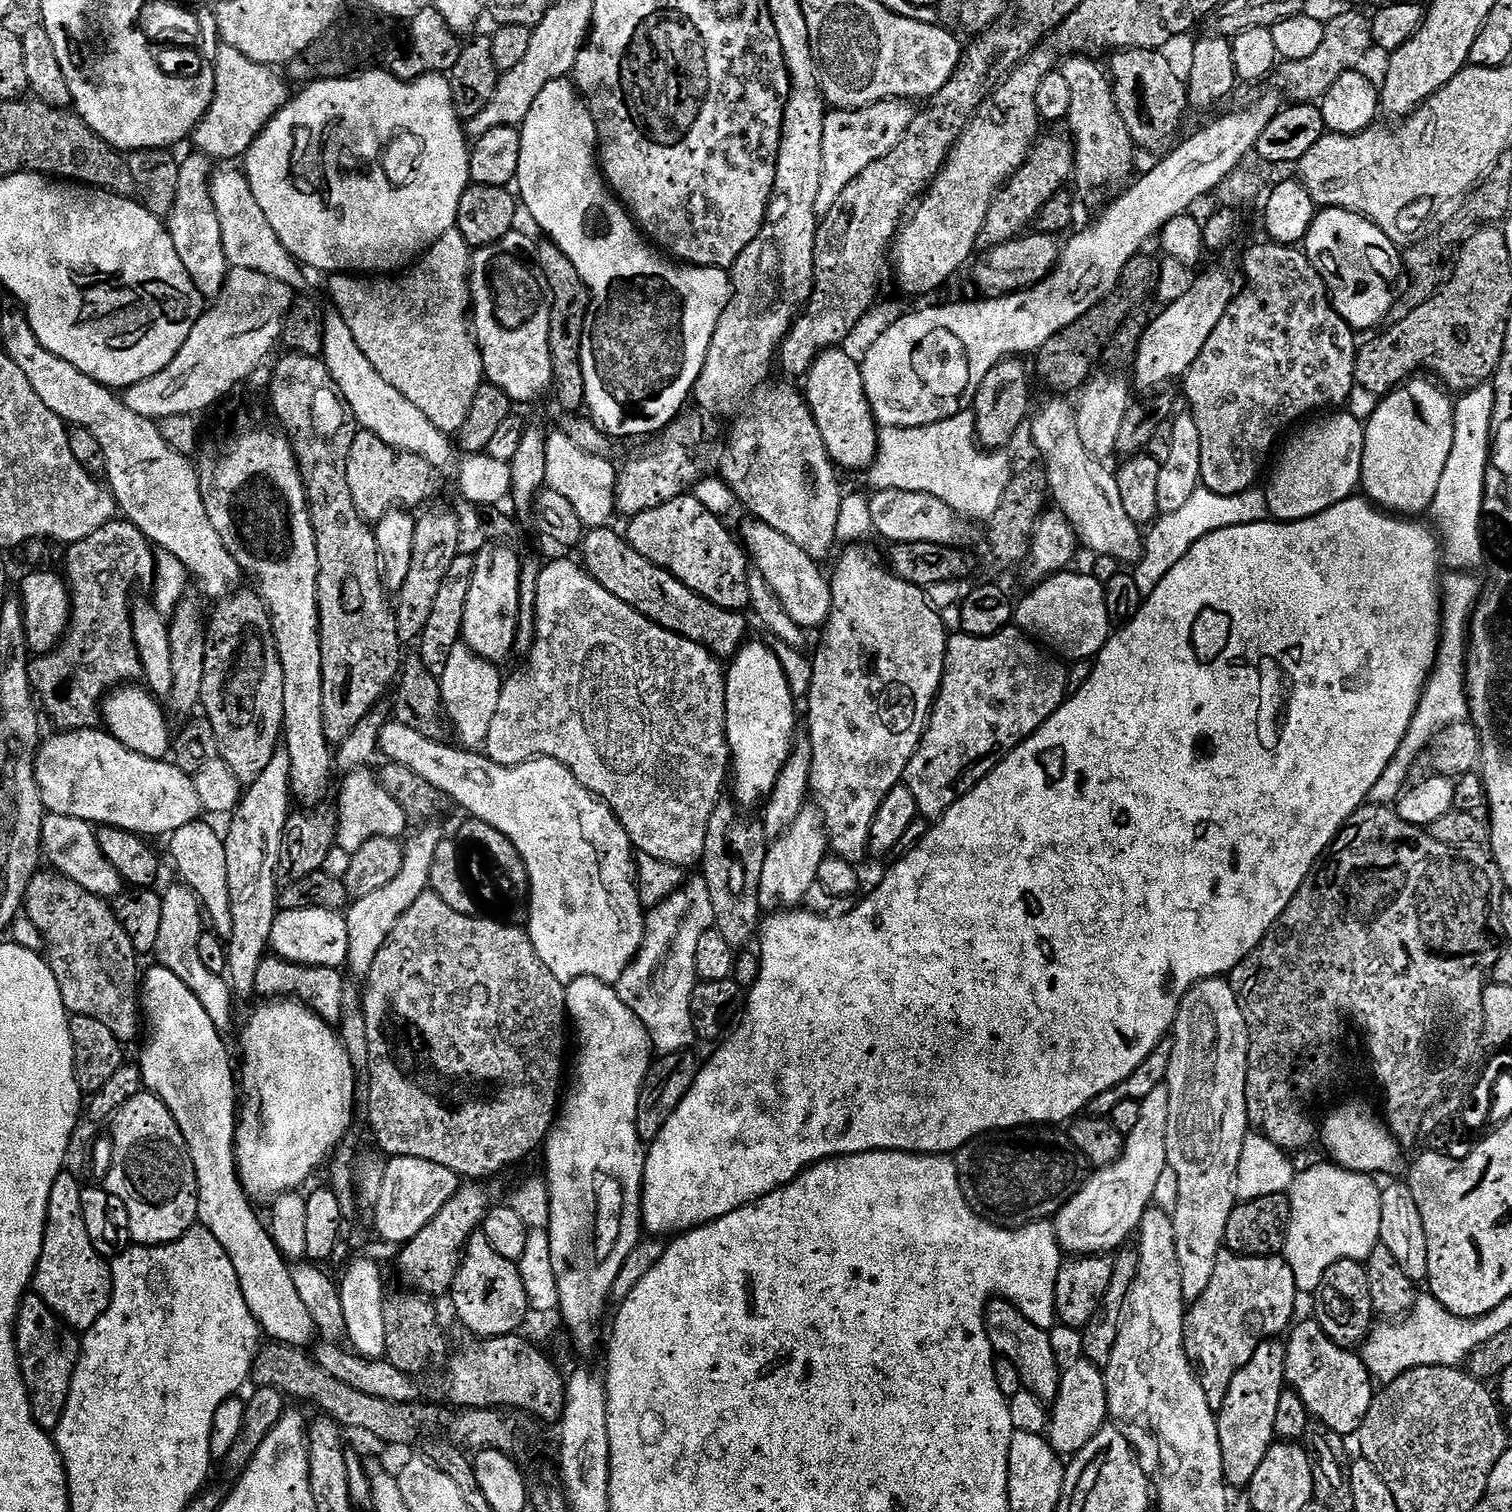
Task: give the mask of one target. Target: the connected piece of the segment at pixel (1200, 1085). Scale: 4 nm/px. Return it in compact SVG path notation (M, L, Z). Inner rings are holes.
M1227 979L1200 980L1192 985L1191 990L1184 995L1180 1003L1180 1009L1176 1020L1172 1024L1170 1033L1172 1041L1172 1053L1170 1054L1170 1070L1166 1074L1164 1084L1170 1094L1170 1120L1166 1122L1166 1154L1168 1155L1168 1167L1174 1177L1174 1204L1176 1209L1171 1209L1170 1215L1174 1226L1174 1242L1178 1250L1178 1266L1182 1274L1182 1294L1185 1301L1191 1302L1198 1299L1210 1286L1210 1278L1214 1278L1214 1266L1218 1262L1218 1254L1224 1248L1224 1235L1226 1234L1226 1222L1230 1222L1230 1214L1238 1203L1236 1195L1236 1175L1238 1174L1238 1162L1242 1158L1242 1142L1246 1142L1250 1131L1248 1123L1248 1107L1246 1106L1246 1074L1248 1073L1248 1031L1246 1022L1242 1018L1242 1010L1238 1006L1238 998L1234 994L1231 983Z

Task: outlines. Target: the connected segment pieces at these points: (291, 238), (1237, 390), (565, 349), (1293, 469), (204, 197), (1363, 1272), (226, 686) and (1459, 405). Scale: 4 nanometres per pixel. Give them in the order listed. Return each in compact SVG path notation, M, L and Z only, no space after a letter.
M365 70L347 80L320 80L301 87L297 91L300 93L297 96L295 93L284 109L260 131L248 155L243 157L242 171L250 182L250 190L254 190L258 206L262 206L262 214L266 214L266 222L274 226L274 234L278 234L282 246L286 246L305 269L317 268L327 274L396 274L419 260L442 234L446 234L446 230L456 226L458 202L462 202L462 194L470 183L470 140L456 112L456 103L452 101L449 77L433 74L410 81L399 80L391 71L376 71Z
M1263 242L1256 244L1244 256L1244 276L1250 283L1256 284L1256 288L1241 287L1235 298L1230 302L1226 314L1222 314L1222 322L1214 326L1214 334L1202 346L1202 354L1194 358L1190 370L1182 377L1184 384L1184 396L1188 399L1187 407L1190 409L1195 425L1198 426L1198 442L1202 442L1202 470L1200 471L1200 483L1203 487L1210 489L1214 494L1233 496L1255 489L1256 479L1268 460L1268 451L1276 444L1276 439L1284 432L1287 424L1295 420L1303 421L1307 412L1315 408L1328 410L1333 406L1347 405L1348 395L1356 387L1356 353L1358 351L1358 340L1355 340L1354 329L1344 321L1334 310L1332 300L1328 296L1328 287L1324 285L1324 279L1320 276L1320 269L1304 255L1299 247L1286 244L1273 244Z
M544 242L536 249L535 259L540 265L542 274L546 274L548 295L552 302L550 314L550 358L552 359L552 386L556 400L568 414L576 414L585 407L584 379L582 378L582 330L588 313L588 287L578 274L574 262L562 254L557 244Z
M1346 410L1321 416L1324 417L1313 424L1305 423L1305 428L1285 446L1268 480L1268 511L1277 522L1305 520L1322 514L1322 510L1330 510L1330 506L1347 500L1360 488L1364 424Z
M191 154L180 160L178 174L178 194L171 216L167 217L166 227L174 242L174 250L182 258L182 264L196 284L205 301L215 301L224 289L230 271L226 250L222 246L222 226L218 222L218 210L212 201L211 178L213 161L203 154Z
M1361 1261L1334 1262L1334 1266L1330 1266L1326 1274L1322 1274L1322 1282L1316 1287L1314 1299L1316 1299L1314 1319L1334 1343L1347 1349L1363 1345L1374 1327L1374 1313L1370 1302L1368 1269Z
M237 590L223 602L215 605L216 613L211 613L207 621L208 641L206 642L206 675L202 678L200 704L203 715L214 726L218 734L220 759L230 766L237 785L253 784L266 770L270 758L281 747L284 730L284 675L282 662L276 649L276 633L272 631L272 617L268 615L268 605L255 590Z
M1491 383L1480 384L1463 393L1453 405L1453 445L1430 509L1441 541L1442 562L1449 571L1476 572L1486 562L1486 544L1482 542L1480 524L1484 522L1485 474L1491 456L1495 397L1496 389Z

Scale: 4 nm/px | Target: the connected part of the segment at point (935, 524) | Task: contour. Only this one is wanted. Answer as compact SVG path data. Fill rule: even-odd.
M882 490L873 491L871 495L868 506L872 527L877 537L880 535L882 539L889 540L889 545L926 542L952 546L964 532L965 525L955 510L930 494L918 494L910 490Z

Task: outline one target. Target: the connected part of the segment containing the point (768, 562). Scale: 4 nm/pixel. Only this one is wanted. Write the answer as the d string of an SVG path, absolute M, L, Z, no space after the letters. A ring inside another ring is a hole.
M748 518L748 521L738 531L739 539L754 565L755 571L762 574L762 578L774 590L774 594L786 608L786 614L798 622L798 626L805 630L819 629L828 623L828 615L832 609L832 585L820 573L821 565L805 554L786 534L778 534L761 520Z

